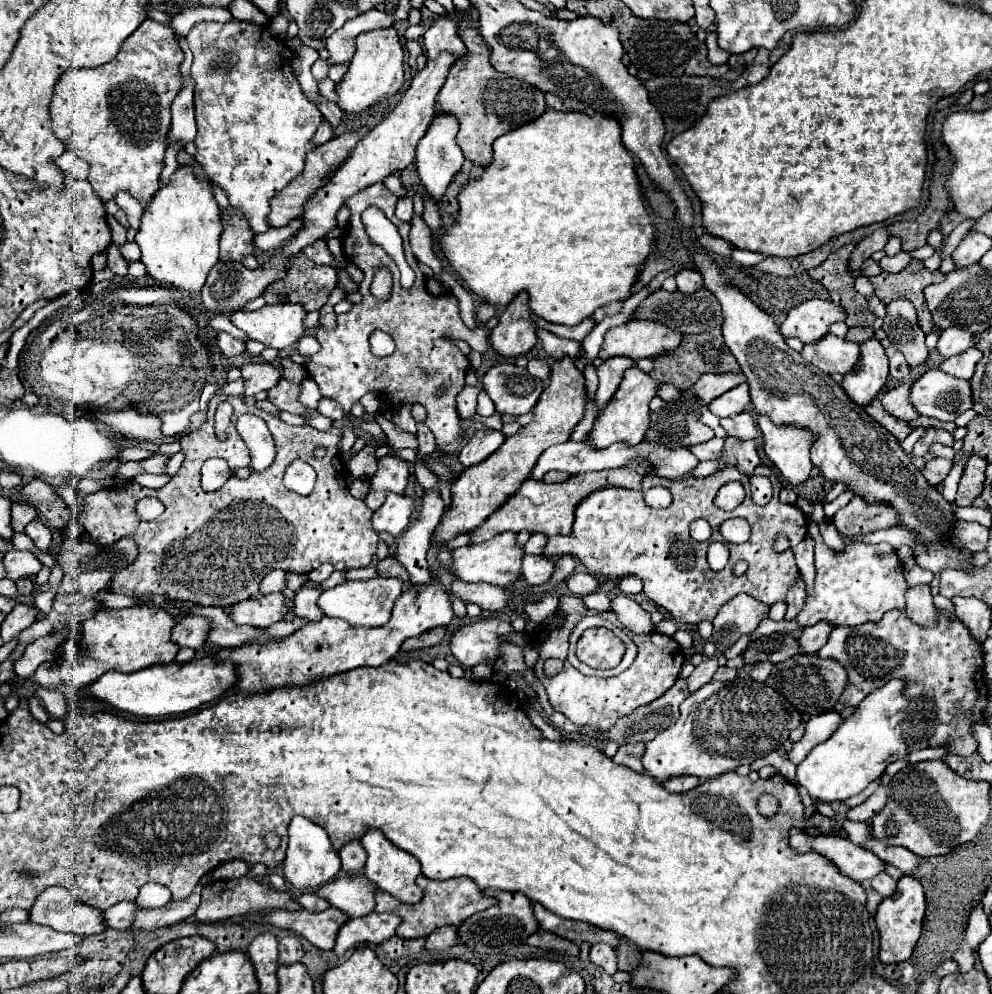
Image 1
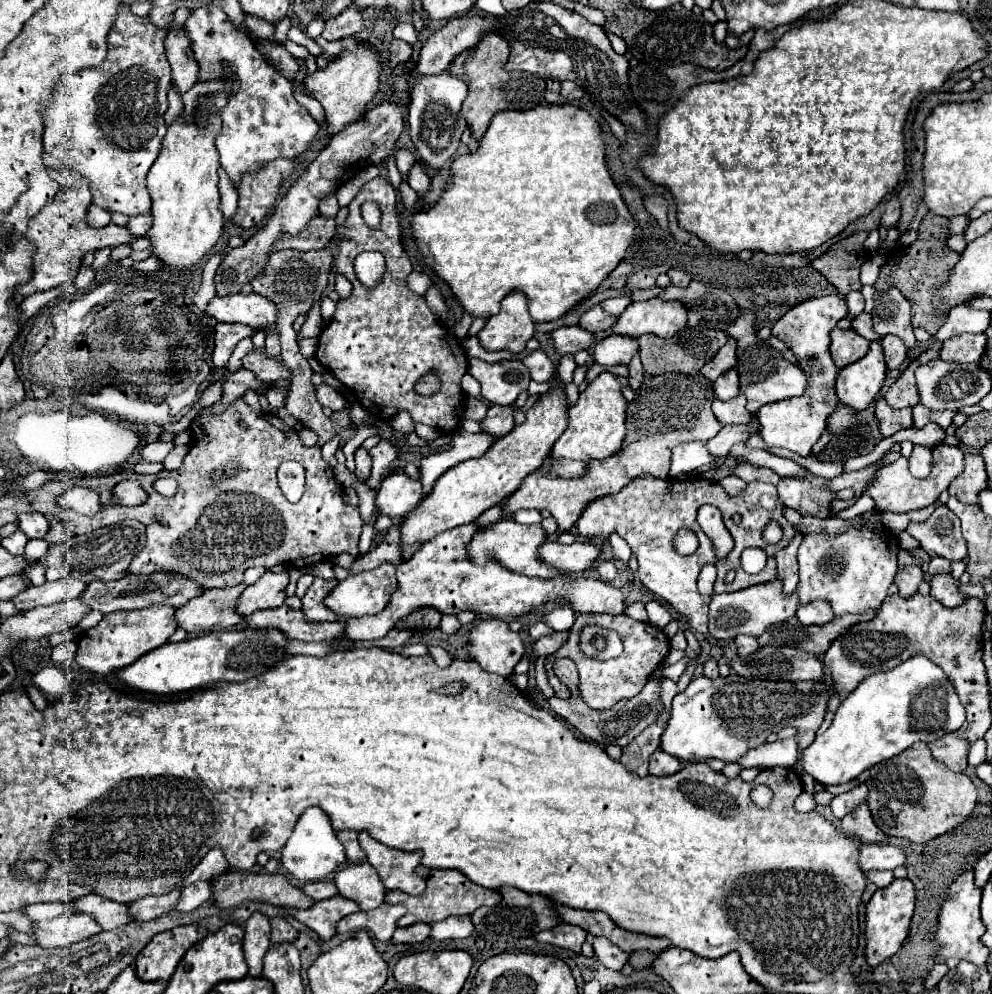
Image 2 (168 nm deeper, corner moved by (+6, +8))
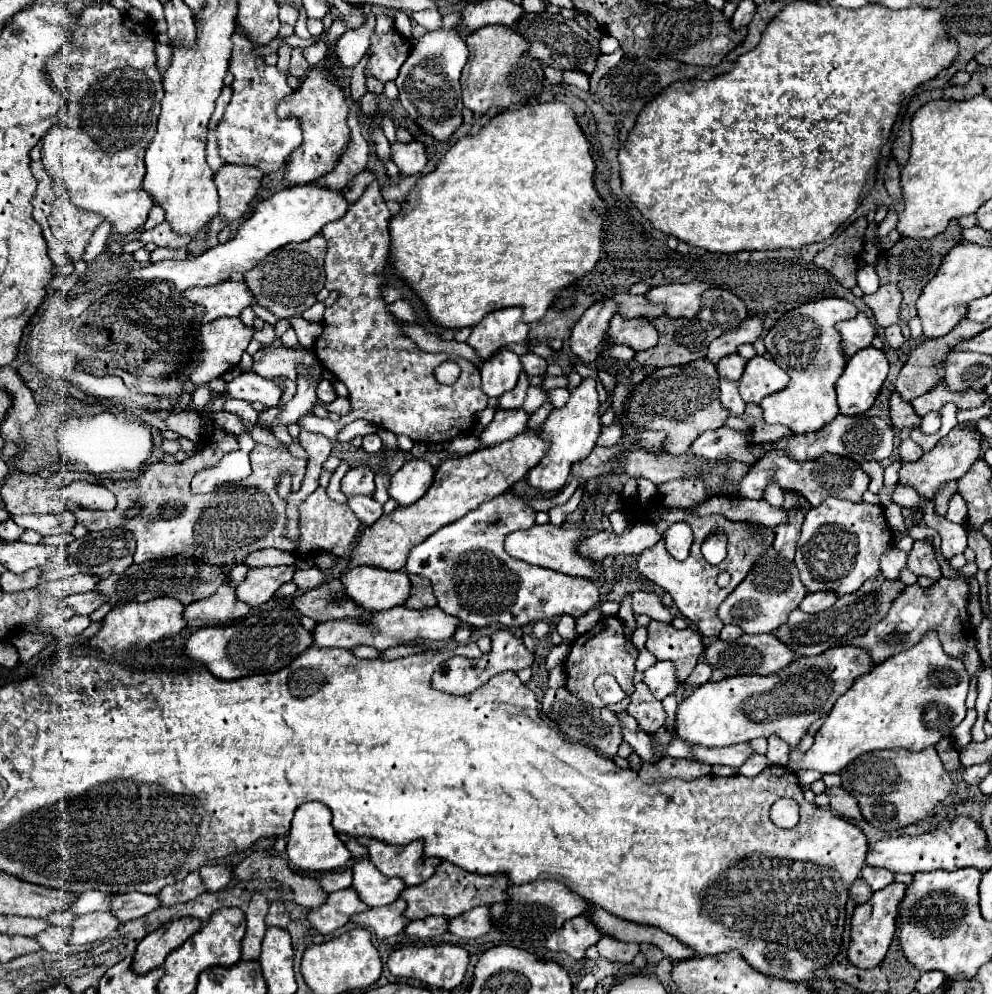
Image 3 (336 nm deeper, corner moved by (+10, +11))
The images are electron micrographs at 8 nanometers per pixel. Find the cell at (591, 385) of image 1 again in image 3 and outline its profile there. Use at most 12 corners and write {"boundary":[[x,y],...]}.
{"boundary":[[566,388],[550,390],[554,408],[566,404],[570,392]]}

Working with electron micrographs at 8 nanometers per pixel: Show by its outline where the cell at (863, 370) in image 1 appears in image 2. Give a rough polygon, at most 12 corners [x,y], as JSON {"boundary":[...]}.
{"boundary":[[880,343],[840,369],[838,401],[864,411],[886,379]]}

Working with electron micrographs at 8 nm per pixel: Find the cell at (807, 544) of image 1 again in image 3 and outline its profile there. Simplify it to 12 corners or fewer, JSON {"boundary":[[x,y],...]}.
{"boundary":[[768,486],[764,492],[764,500],[776,508],[784,504],[784,492],[776,488]]}

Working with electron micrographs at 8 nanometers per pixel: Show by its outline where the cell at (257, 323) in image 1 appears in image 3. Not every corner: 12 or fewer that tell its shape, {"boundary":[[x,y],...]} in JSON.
{"boundary":[[244,282],[188,288],[204,308],[202,324],[240,316],[256,304]]}

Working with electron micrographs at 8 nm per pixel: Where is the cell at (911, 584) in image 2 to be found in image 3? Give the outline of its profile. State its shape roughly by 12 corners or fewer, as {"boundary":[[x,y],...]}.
{"boundary":[[892,548],[880,558],[882,576],[898,580],[908,552]]}

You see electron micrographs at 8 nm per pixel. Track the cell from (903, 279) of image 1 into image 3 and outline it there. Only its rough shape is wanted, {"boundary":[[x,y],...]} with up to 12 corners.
{"boundary":[[956,220],[934,238],[900,238],[878,254],[880,284],[904,296],[902,320],[960,242]]}

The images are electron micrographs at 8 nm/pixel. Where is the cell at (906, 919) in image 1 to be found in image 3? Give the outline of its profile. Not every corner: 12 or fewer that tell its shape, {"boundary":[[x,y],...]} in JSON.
{"boundary":[[892,882],[856,906],[848,958],[874,968],[896,932],[906,892]]}

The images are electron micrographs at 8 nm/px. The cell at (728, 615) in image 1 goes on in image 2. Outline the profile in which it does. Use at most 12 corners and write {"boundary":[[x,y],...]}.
{"boundary":[[780,579],[714,595],[710,635],[760,637],[794,617]]}

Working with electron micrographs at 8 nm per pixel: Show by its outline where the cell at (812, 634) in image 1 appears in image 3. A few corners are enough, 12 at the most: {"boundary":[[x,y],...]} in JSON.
{"boundary":[[834,592],[804,596],[800,610],[818,614],[836,602]]}

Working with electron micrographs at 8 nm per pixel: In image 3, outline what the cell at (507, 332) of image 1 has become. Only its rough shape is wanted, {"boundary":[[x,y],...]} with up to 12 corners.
{"boundary":[[524,308],[486,314],[466,342],[488,360],[502,346],[526,342]]}

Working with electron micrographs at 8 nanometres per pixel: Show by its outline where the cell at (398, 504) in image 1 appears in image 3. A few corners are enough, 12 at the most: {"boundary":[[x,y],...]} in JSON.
{"boundary":[[426,460],[406,462],[390,480],[388,496],[410,506],[434,478]]}

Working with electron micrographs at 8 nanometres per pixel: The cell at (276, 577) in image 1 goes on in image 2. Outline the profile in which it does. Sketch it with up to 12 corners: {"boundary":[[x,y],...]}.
{"boundary":[[244,583],[206,589],[176,609],[178,625],[204,635],[242,623]]}

